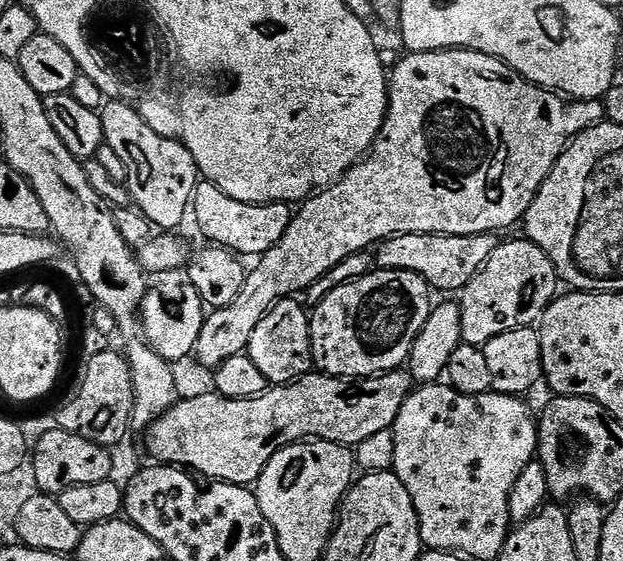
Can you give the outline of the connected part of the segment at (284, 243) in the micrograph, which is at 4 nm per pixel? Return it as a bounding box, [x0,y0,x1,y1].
[195,48,605,370]

